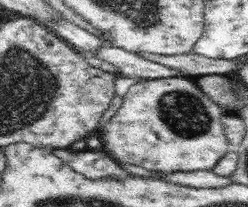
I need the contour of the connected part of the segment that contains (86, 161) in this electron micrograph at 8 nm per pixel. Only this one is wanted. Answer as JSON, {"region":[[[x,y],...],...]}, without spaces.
{"region":[[[69,149],[47,150],[66,161],[77,173],[90,180],[107,179],[108,177],[124,180],[133,176],[130,171],[122,167],[121,162],[103,149],[99,151],[84,149],[75,155]]]}

